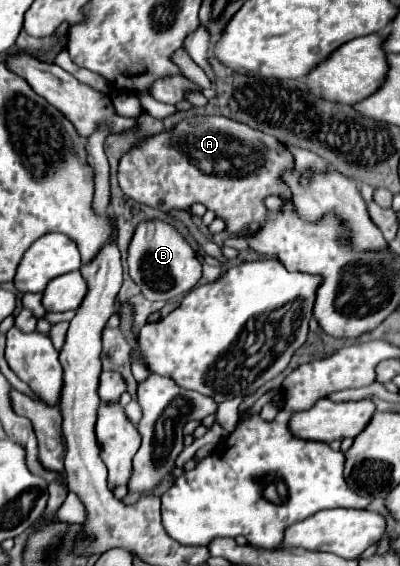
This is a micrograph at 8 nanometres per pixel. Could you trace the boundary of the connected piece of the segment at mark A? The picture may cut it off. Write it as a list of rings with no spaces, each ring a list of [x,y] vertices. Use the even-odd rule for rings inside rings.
[[[194,116],[182,120],[170,132],[162,132],[146,138],[138,146],[134,146],[128,154],[124,154],[118,166],[118,182],[122,192],[134,202],[156,206],[164,212],[170,212],[172,208],[186,210],[194,202],[202,202],[208,210],[214,210],[218,218],[226,220],[228,232],[242,234],[252,224],[260,224],[262,218],[266,218],[266,212],[262,212],[262,200],[266,196],[280,194],[282,198],[290,198],[290,194],[286,194],[286,190],[278,186],[278,170],[282,170],[282,166],[294,166],[294,158],[292,154],[288,154],[284,144],[278,142],[274,136],[262,134],[230,118]]]

